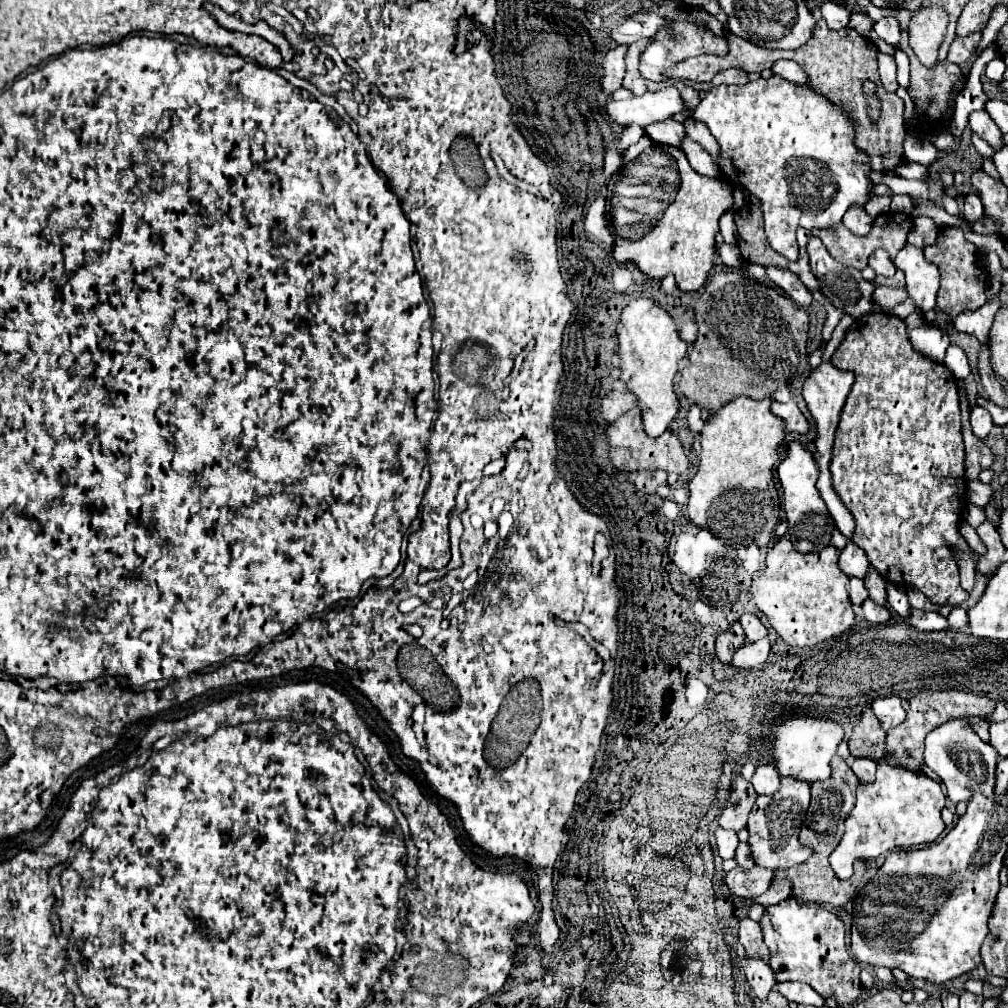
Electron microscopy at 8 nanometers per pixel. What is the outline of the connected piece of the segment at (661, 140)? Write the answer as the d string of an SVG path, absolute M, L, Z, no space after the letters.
M676 120L656 122L654 126L646 126L644 134L658 144L670 144L670 146L680 146L680 140L686 136L684 126Z

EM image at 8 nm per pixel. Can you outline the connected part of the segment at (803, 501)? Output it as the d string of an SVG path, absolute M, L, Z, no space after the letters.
M798 440L788 444L786 458L778 464L778 480L784 490L784 512L788 518L788 534L798 552L816 552L830 544L830 536L834 530L834 520L830 518L826 504L820 498L820 492L816 490L816 478L818 478L818 466L812 458L812 454L802 448Z

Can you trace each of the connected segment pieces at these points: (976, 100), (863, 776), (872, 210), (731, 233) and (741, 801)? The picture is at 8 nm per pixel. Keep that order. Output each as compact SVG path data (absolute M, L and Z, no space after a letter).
M990 44L990 48L986 48L974 62L974 66L970 68L968 74L968 82L964 86L964 90L960 92L960 96L956 98L956 112L954 112L954 120L952 120L952 136L958 140L968 124L968 114L974 110L982 110L984 102L986 102L986 94L982 90L982 82L980 82L980 74L984 74L986 64L996 56L996 46Z
M856 758L852 764L852 770L860 778L860 782L874 782L876 762L870 758Z
M872 196L870 202L866 202L864 210L866 210L872 218L890 212L890 196Z
M728 212L720 218L720 232L722 232L726 244L736 244L736 224L734 224L732 212Z
M738 776L732 782L732 790L730 790L730 798L726 808L722 810L722 814L718 816L718 824L720 828L726 830L742 830L746 828L748 822L748 814L752 810L752 804L756 800L756 792L752 788L752 784L748 780L744 780L742 776Z

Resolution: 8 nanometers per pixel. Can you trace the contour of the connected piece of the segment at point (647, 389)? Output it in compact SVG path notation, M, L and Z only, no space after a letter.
M632 300L620 316L618 336L618 356L620 356L620 380L638 398L642 410L642 422L648 436L660 436L668 424L674 420L680 402L674 394L672 380L678 372L680 360L686 356L688 344L680 340L676 326L668 312L664 312L652 300Z

